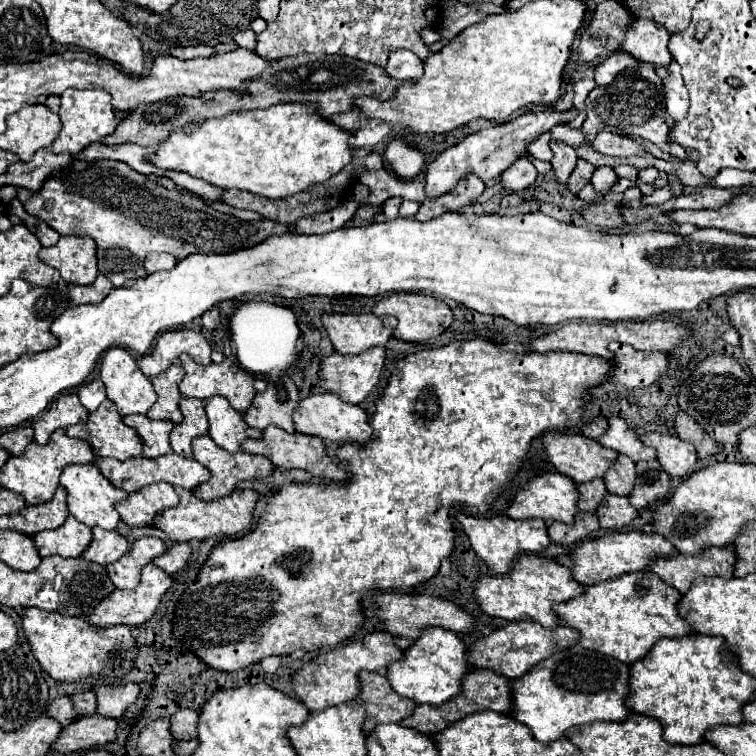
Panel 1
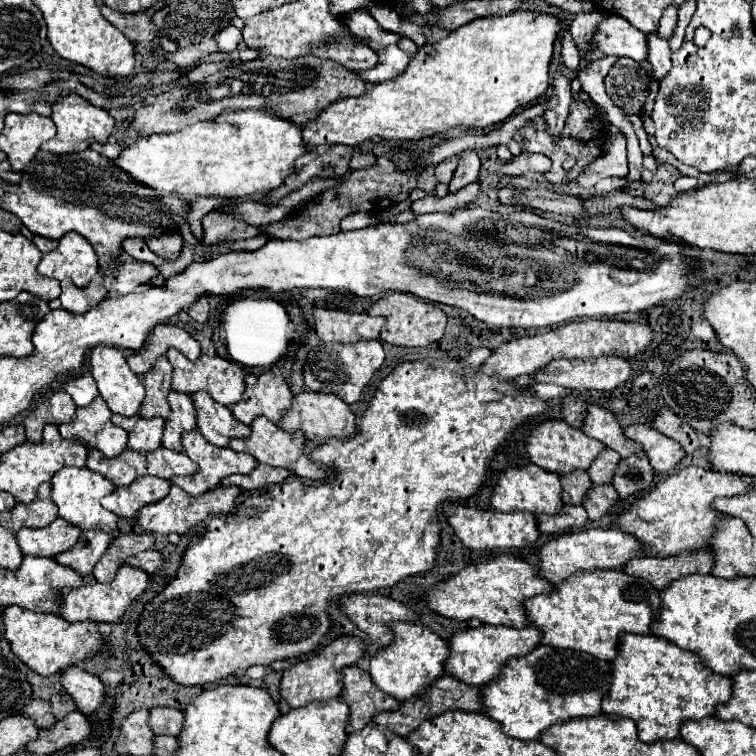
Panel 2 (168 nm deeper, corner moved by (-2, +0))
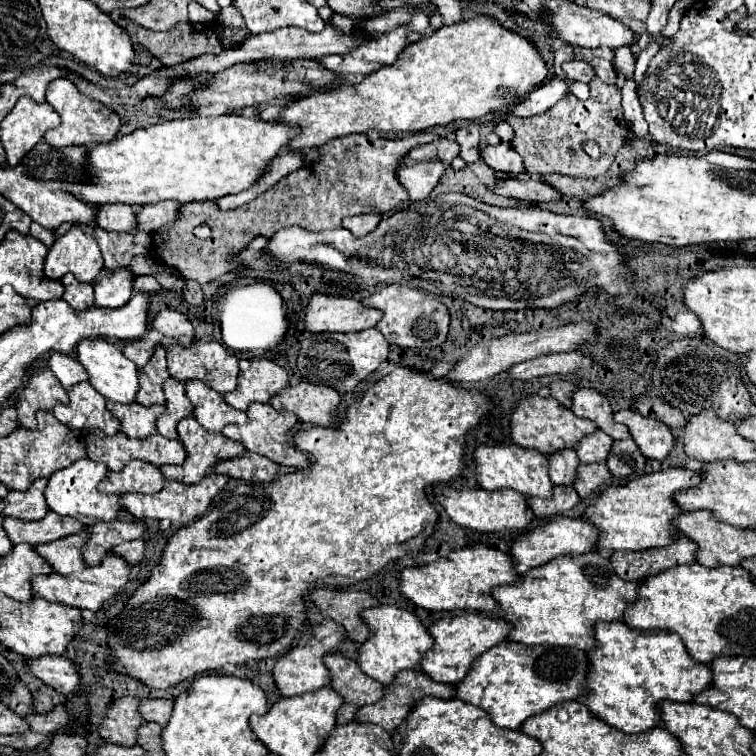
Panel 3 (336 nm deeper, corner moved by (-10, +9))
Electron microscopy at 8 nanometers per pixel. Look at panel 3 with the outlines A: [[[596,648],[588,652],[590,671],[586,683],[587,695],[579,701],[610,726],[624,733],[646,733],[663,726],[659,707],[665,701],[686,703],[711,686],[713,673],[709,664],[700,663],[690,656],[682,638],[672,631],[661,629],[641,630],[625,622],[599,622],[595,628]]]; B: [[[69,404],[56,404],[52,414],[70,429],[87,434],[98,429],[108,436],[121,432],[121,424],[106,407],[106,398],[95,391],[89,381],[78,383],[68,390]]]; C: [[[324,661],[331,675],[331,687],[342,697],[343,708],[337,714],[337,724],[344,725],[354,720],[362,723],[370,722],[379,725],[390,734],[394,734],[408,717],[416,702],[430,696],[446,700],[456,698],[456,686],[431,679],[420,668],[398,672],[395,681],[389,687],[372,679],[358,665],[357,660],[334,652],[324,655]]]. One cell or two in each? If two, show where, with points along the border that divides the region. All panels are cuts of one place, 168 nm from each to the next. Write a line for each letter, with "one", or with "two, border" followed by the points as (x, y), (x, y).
A: one
B: one
C: two, border (386, 687), (381, 698), (376, 702), (362, 706), (357, 711), (354, 715), (355, 719)

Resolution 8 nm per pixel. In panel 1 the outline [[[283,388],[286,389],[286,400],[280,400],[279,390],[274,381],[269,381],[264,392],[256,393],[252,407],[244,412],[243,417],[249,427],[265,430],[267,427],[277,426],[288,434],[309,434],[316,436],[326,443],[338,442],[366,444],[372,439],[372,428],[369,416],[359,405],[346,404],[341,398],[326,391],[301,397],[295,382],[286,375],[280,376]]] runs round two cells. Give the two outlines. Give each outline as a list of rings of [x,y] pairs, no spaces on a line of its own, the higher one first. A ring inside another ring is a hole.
[[[286,375],[280,376],[286,389],[286,400],[280,400],[279,390],[274,381],[269,381],[264,392],[256,393],[252,407],[244,412],[243,417],[249,427],[265,430],[277,426],[288,434],[296,434],[293,414],[300,404],[301,394],[295,382]]]
[[[324,391],[301,397],[300,404],[293,414],[293,421],[297,433],[316,436],[326,443],[366,444],[372,439],[373,432],[368,417],[359,405],[346,404],[338,396]]]

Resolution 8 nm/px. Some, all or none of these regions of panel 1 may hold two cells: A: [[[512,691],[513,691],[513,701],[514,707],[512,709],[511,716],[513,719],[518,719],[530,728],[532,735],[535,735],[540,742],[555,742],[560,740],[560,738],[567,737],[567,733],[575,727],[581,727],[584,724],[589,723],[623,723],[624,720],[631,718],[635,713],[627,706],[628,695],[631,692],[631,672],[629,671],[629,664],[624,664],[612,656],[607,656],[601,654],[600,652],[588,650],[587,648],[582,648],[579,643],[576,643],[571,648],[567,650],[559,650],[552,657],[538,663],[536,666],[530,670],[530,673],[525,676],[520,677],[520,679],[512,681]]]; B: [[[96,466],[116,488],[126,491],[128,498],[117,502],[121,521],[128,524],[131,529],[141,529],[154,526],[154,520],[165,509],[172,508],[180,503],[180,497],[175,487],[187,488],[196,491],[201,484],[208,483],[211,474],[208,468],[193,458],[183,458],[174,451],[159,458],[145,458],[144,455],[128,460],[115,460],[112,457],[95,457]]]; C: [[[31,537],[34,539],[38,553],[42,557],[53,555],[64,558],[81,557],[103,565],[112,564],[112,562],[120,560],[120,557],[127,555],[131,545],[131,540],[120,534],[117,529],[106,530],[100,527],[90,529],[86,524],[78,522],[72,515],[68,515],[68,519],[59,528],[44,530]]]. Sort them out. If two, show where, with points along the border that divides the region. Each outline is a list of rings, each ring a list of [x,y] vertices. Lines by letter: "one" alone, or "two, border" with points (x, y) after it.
A: one
B: two, border (175, 486), (164, 481), (154, 482), (144, 485), (128, 495)
C: two, border (92, 529), (92, 539), (80, 556)

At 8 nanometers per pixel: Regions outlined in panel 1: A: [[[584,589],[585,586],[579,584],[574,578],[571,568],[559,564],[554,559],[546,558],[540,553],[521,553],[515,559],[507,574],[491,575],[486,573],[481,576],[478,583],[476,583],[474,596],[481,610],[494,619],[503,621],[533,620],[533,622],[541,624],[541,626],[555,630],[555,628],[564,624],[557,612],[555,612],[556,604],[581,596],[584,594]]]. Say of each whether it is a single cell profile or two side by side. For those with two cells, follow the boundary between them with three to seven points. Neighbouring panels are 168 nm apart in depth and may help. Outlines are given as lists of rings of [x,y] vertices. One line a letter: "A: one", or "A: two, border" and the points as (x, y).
A: one

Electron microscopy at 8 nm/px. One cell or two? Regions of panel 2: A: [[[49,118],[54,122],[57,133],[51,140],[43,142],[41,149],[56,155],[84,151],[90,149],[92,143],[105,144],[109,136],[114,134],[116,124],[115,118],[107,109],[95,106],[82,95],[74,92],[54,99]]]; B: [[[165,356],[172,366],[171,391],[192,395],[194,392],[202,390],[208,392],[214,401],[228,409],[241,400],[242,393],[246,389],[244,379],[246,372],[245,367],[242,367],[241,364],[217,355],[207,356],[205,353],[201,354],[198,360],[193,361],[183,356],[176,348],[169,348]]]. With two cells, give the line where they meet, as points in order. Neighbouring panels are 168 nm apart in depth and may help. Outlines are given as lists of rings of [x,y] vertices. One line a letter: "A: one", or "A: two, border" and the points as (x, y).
A: one
B: one

